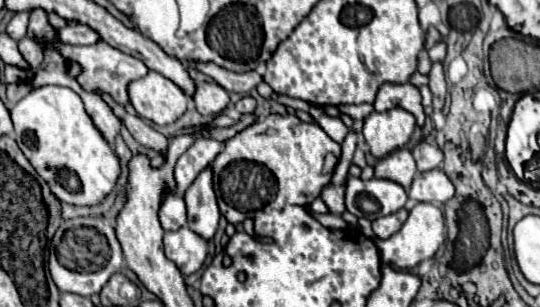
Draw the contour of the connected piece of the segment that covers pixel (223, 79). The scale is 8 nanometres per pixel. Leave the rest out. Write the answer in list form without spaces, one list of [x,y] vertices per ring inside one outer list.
[[[195,63],[195,67],[197,67],[201,73],[213,77],[213,79],[215,79],[223,89],[227,89],[229,93],[235,91],[235,93],[245,95],[247,91],[251,91],[253,87],[257,87],[257,85],[263,81],[257,71],[231,73],[231,71],[227,71],[227,69],[223,69],[223,67],[217,67],[217,65],[213,65],[213,63]]]

